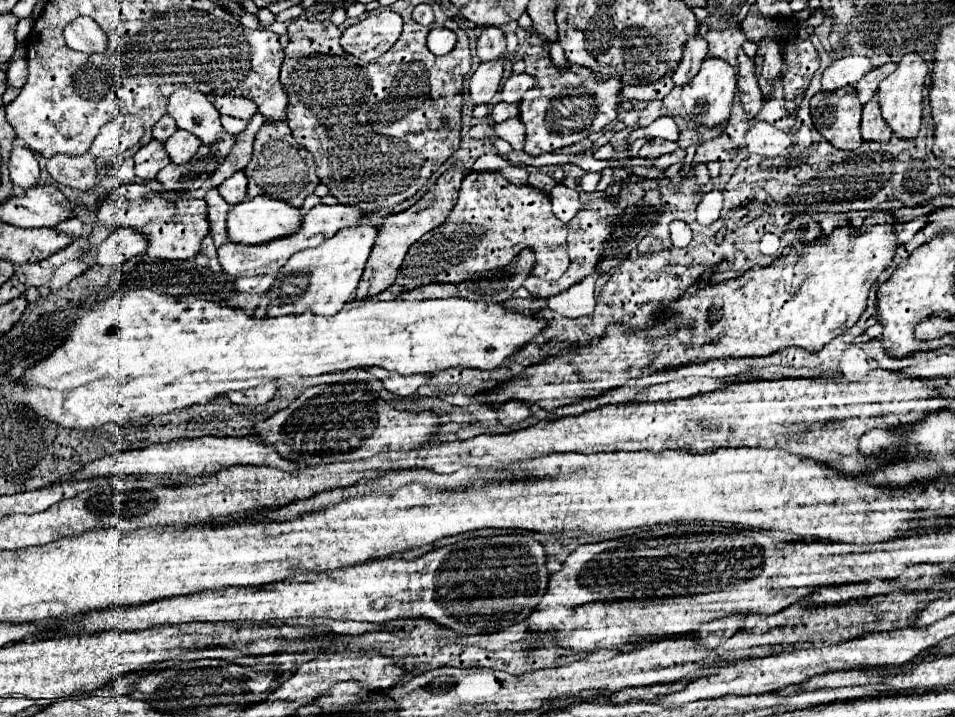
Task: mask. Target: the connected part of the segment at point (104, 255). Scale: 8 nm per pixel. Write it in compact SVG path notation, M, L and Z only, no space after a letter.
M118 227L110 233L106 241L102 241L98 249L98 263L102 265L120 265L136 255L146 253L148 237L130 227Z

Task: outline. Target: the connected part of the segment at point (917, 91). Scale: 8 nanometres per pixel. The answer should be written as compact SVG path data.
M908 53L902 57L898 63L898 69L888 75L878 89L878 103L884 121L892 129L892 133L900 139L916 139L920 125L922 125L922 91L924 91L924 81L928 75L928 67L922 61L920 55Z

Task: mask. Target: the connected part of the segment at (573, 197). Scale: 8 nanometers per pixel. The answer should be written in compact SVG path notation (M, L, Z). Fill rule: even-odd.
M558 183L558 185L552 189L550 197L552 197L552 209L554 209L554 213L558 213L560 219L562 219L566 225L568 225L568 223L574 219L574 215L582 209L578 191L576 191L576 189L568 189L568 187L564 187L562 183Z

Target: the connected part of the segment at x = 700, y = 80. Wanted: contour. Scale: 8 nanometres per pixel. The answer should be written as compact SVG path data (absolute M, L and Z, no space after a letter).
M708 57L702 63L700 73L688 83L688 87L682 89L682 103L686 109L686 115L690 121L694 121L698 127L720 127L730 119L732 101L736 93L736 73L734 67L730 67L722 59Z

